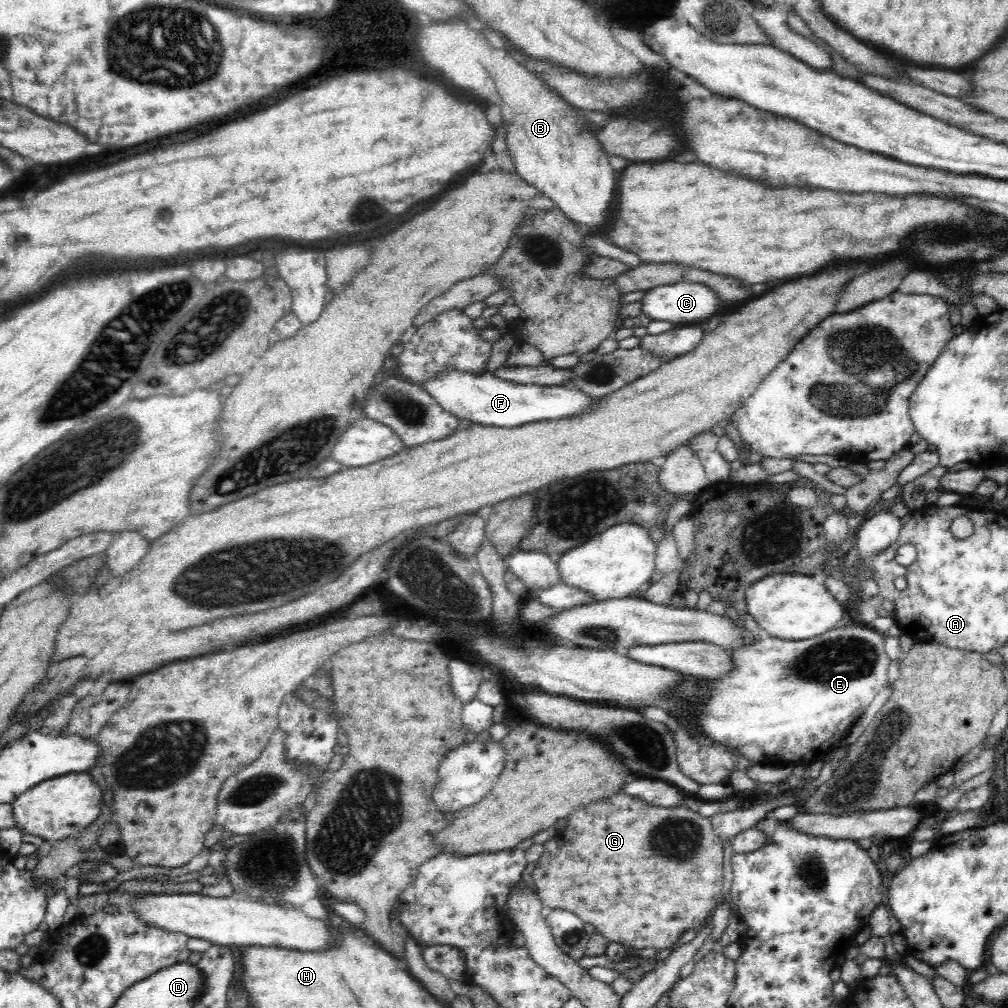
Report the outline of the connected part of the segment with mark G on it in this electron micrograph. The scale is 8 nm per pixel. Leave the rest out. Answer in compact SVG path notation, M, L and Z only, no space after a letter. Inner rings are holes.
M619 790L614 796L598 800L590 806L584 806L576 810L574 814L568 816L566 826L557 830L556 834L543 843L544 852L542 856L534 862L527 873L527 879L534 883L537 896L542 901L544 911L562 909L573 912L578 918L593 932L602 935L609 942L619 942L632 949L642 948L664 948L673 949L682 935L690 928L698 929L709 922L711 912L722 902L723 875L722 857L723 846L720 837L714 833L714 827L710 817L705 817L698 812L694 812L686 807L664 808L663 806L652 806L643 800L638 800L635 796L626 794Z

